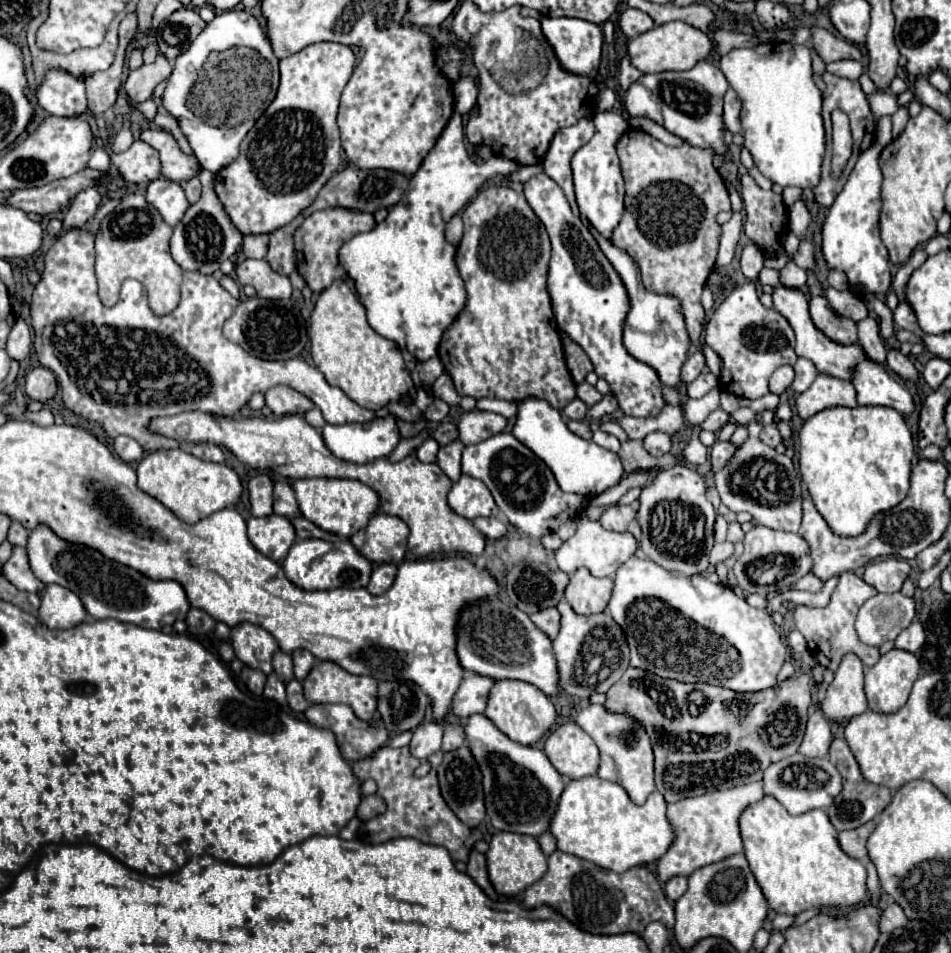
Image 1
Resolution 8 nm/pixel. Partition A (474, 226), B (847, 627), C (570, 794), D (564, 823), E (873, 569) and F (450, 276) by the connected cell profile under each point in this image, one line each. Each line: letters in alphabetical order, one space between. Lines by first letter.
A
B
C D
E
F

